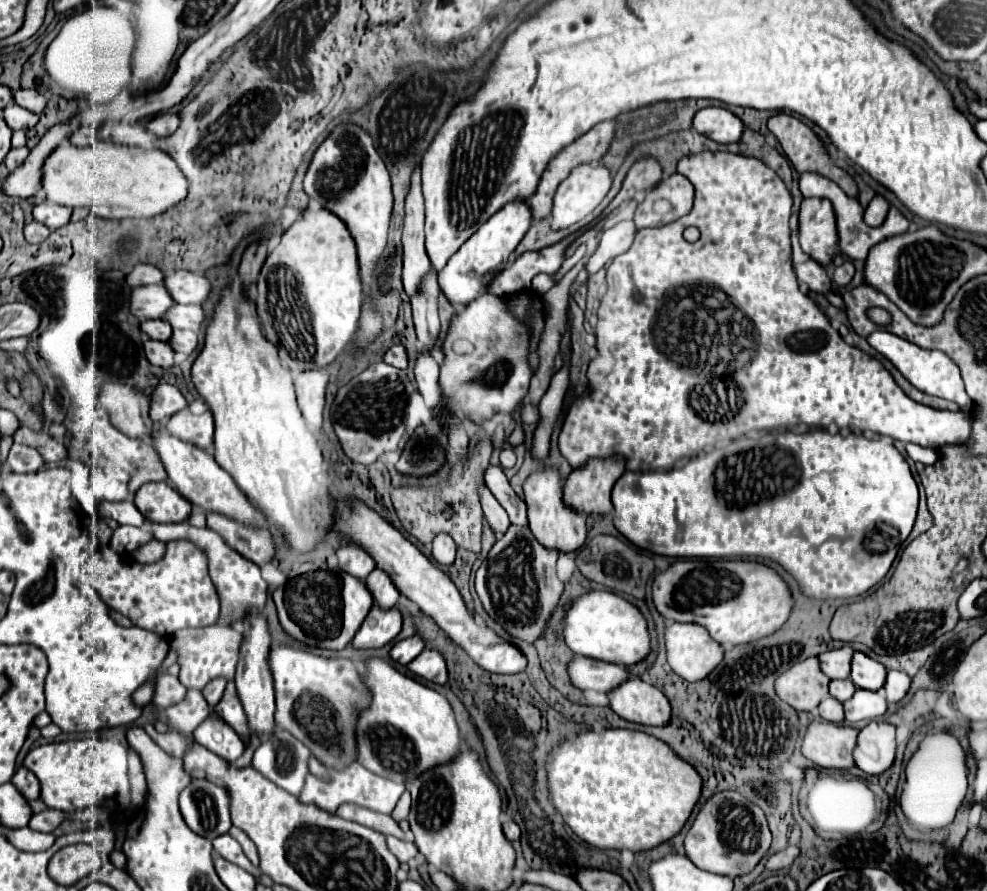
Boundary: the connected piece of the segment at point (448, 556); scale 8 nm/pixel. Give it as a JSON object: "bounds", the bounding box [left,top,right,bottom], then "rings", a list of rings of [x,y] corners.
{"bounds":[432,533,456,565],"rings":[[[438,533],[434,537],[434,541],[432,541],[432,557],[442,565],[454,563],[456,543],[452,541],[452,537],[448,533]]]}

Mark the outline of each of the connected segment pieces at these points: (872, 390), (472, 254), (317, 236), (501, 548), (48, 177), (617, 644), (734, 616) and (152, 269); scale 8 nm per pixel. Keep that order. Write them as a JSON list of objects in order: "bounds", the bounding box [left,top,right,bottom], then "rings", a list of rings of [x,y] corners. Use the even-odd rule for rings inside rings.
[{"bounds":[558,153,970,471],"rings":[[[700,153],[694,157],[684,157],[678,163],[678,173],[682,173],[696,189],[694,209],[690,215],[658,227],[658,229],[638,229],[632,247],[618,255],[608,267],[606,281],[608,291],[598,309],[598,325],[596,325],[596,349],[598,357],[590,361],[588,379],[590,389],[578,397],[564,421],[564,427],[558,437],[558,445],[562,455],[570,461],[572,467],[584,465],[590,457],[602,457],[620,453],[626,457],[628,471],[650,471],[650,469],[672,469],[674,461],[682,457],[692,457],[708,445],[716,441],[734,439],[746,435],[748,431],[772,431],[774,427],[792,427],[792,425],[814,425],[814,427],[830,427],[832,423],[838,429],[852,431],[874,431],[880,435],[888,435],[902,443],[918,443],[922,447],[940,449],[944,445],[960,445],[970,433],[970,413],[964,411],[938,411],[926,405],[920,405],[904,395],[904,391],[894,383],[892,375],[882,367],[880,361],[866,355],[864,351],[850,347],[836,329],[828,323],[826,315],[816,307],[812,299],[808,299],[800,289],[790,263],[790,227],[788,219],[792,215],[792,195],[782,183],[782,179],[766,167],[762,161],[754,157],[742,157],[734,153]],[[686,225],[694,225],[700,229],[700,239],[696,243],[688,243],[682,233]]]},{"bounds":[438,201,530,311],"rings":[[[526,201],[522,205],[508,205],[506,209],[502,209],[502,213],[490,217],[490,221],[486,221],[486,225],[482,225],[474,233],[474,237],[470,237],[470,241],[466,241],[458,249],[458,253],[454,253],[454,257],[450,257],[446,269],[438,271],[438,285],[456,311],[462,311],[476,297],[488,291],[492,279],[508,265],[510,253],[522,241],[528,227],[530,213],[526,213]]]},{"bounds":[256,209,362,371],"rings":[[[306,209],[302,219],[292,223],[292,227],[282,235],[280,245],[270,253],[264,269],[258,275],[258,295],[256,309],[262,323],[264,337],[278,349],[280,359],[292,371],[310,371],[328,367],[350,343],[358,329],[360,305],[362,305],[362,281],[358,273],[358,259],[354,241],[332,213],[324,209]]]},{"bounds":[476,463,564,643],"rings":[[[490,463],[484,471],[484,481],[486,481],[486,485],[482,483],[478,487],[484,517],[488,519],[494,533],[498,537],[500,535],[504,535],[504,537],[494,543],[486,561],[482,561],[480,569],[476,571],[476,593],[478,593],[486,613],[496,623],[500,623],[512,637],[532,643],[534,637],[542,637],[542,629],[546,629],[546,621],[548,621],[550,613],[554,611],[554,607],[560,599],[560,593],[564,589],[562,581],[556,577],[558,551],[540,545],[538,539],[530,533],[528,521],[526,521],[526,503],[512,491],[500,465]]]},{"bounds":[44,143,190,219],"rings":[[[62,143],[44,165],[46,199],[66,207],[88,207],[102,219],[150,219],[186,199],[190,183],[174,159],[160,149],[140,149],[116,143],[76,147]]]},{"bounds":[564,589,650,665],"rings":[[[592,589],[572,601],[572,605],[564,613],[564,641],[576,653],[590,659],[600,661],[620,661],[624,665],[634,665],[644,659],[650,651],[650,637],[646,619],[642,613],[628,603],[626,599],[614,595],[612,591]]]},{"bounds":[652,559,792,645],"rings":[[[680,559],[658,573],[652,583],[652,601],[670,621],[696,623],[708,629],[720,645],[740,645],[778,631],[792,609],[792,597],[776,571],[752,561]]]},{"bounds":[128,264,164,287],"rings":[[[138,264],[134,271],[128,275],[128,285],[130,287],[140,287],[140,285],[150,285],[150,283],[164,283],[164,273],[152,264]]]}]

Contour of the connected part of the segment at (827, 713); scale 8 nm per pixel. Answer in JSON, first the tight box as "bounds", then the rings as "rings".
{"bounds":[818,697,844,723],"rings":[[[826,697],[820,705],[818,705],[818,713],[822,719],[826,721],[832,721],[832,723],[842,723],[844,717],[842,717],[842,703],[836,701],[834,697]]]}

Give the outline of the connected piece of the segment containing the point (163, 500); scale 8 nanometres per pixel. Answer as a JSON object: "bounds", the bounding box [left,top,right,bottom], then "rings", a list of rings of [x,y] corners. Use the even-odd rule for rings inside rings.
{"bounds":[134,483,192,523],"rings":[[[146,483],[136,491],[134,499],[138,511],[148,521],[172,521],[180,523],[190,517],[192,503],[184,499],[170,483]]]}

